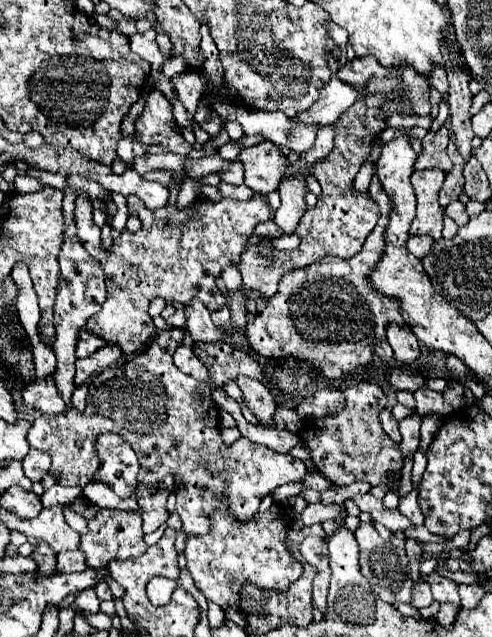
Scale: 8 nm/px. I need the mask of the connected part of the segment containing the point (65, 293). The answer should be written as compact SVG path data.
M69 176L67 178L67 188L63 190L63 218L65 218L65 232L63 232L63 248L59 252L59 268L61 268L61 282L59 282L59 292L55 300L55 342L53 350L57 356L57 370L55 370L55 382L59 384L59 392L67 406L71 406L71 392L75 390L73 376L75 376L75 340L79 330L87 324L87 320L101 310L101 304L105 302L105 276L99 260L95 260L83 244L79 244L77 228L75 228L75 200L79 194L87 194L89 200L99 200L107 202L111 200L111 192L99 188L93 180L83 180L79 176Z

